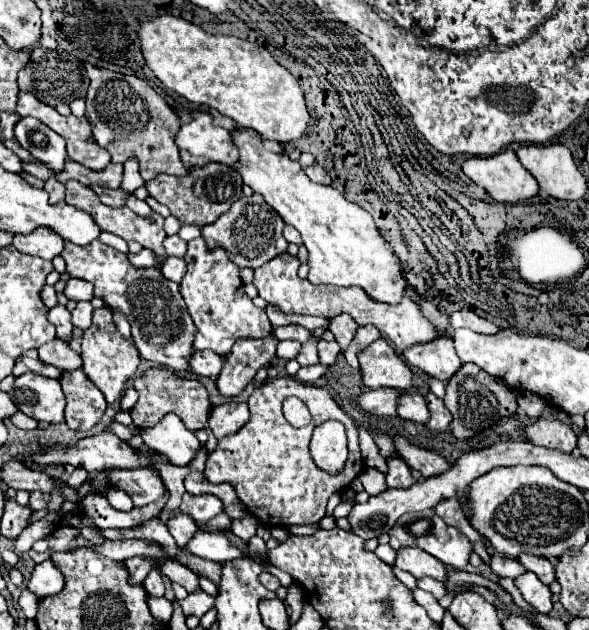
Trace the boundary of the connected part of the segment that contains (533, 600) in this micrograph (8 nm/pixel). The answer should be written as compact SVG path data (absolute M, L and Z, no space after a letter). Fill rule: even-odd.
M526 571L516 577L516 587L522 591L522 597L540 613L550 613L552 609L552 593L550 587L544 585L534 573Z

